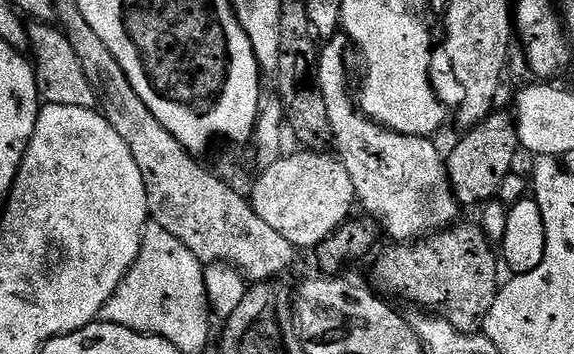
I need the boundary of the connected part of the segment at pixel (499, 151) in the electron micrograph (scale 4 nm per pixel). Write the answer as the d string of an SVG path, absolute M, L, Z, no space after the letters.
M492 111L475 125L474 128L464 131L463 137L455 144L455 149L445 156L445 176L449 181L450 191L455 193L460 205L478 204L483 206L488 201L496 199L505 178L516 167L515 159L521 153L519 130L517 121L510 111Z

